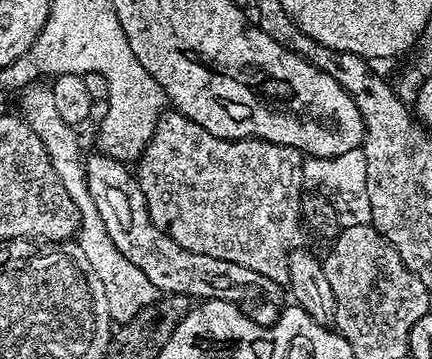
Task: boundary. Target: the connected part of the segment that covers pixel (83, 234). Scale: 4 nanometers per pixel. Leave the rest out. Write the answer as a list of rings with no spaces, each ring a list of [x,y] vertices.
[[[27,85],[19,91],[19,117],[28,123],[29,128],[38,136],[38,140],[42,140],[50,164],[54,164],[54,172],[58,172],[58,180],[62,180],[62,188],[70,192],[70,200],[74,200],[74,208],[78,208],[80,228],[74,235],[74,241],[82,248],[86,260],[90,260],[90,268],[94,268],[98,280],[102,280],[102,288],[106,292],[106,304],[110,308],[113,323],[133,322],[138,312],[142,312],[142,308],[157,305],[158,291],[142,269],[132,264],[130,260],[126,260],[110,240],[110,235],[106,232],[106,227],[98,214],[98,207],[90,194],[90,188],[87,186],[86,158],[84,154],[80,155],[80,142],[76,139],[77,131],[68,126],[66,120],[62,120],[62,116],[58,116],[51,89],[47,85],[40,85]]]

